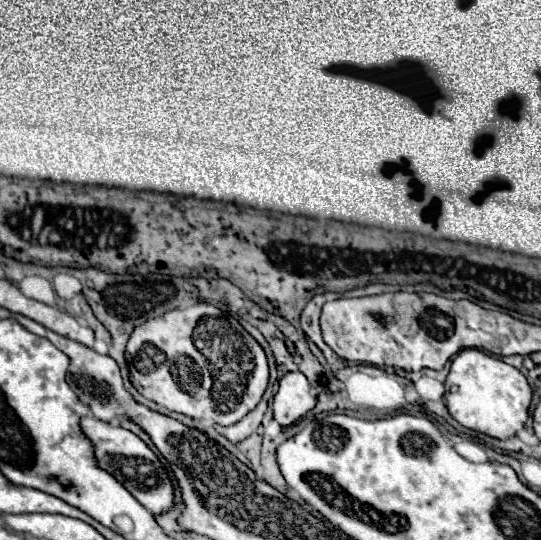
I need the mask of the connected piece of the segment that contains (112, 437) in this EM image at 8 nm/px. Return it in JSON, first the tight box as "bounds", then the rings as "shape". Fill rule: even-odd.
{"bounds":[82,416,174,514],"shape":[[[92,416],[82,418],[82,430],[90,438],[90,442],[96,446],[96,460],[100,468],[116,476],[142,506],[146,506],[152,514],[164,514],[174,508],[172,476],[166,470],[166,466],[158,460],[158,456],[146,446],[144,440],[140,440],[134,432],[126,428],[112,426]]]}

